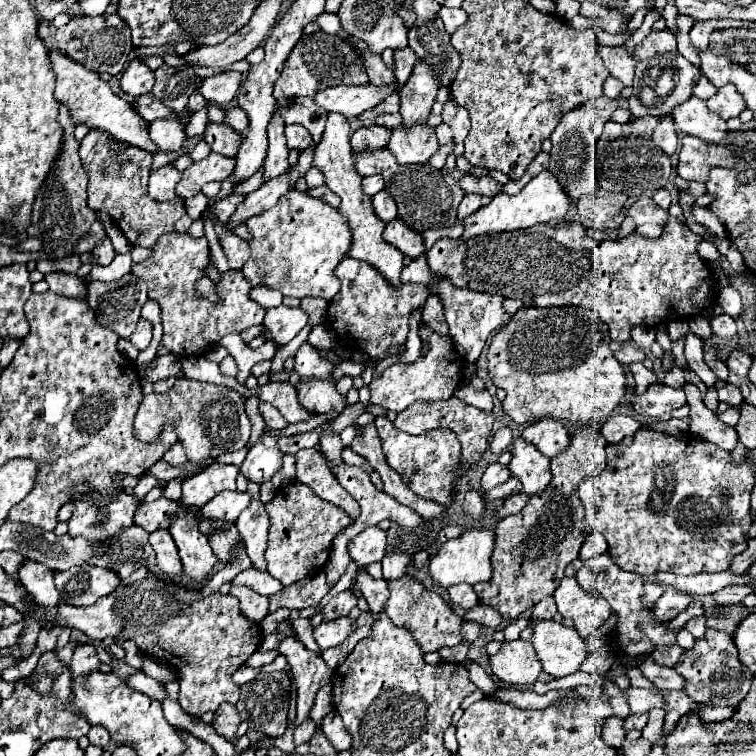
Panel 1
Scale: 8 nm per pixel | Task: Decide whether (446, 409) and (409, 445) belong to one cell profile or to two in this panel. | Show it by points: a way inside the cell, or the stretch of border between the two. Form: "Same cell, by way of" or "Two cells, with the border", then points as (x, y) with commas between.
Two cells, with the border (394, 422), (395, 428), (412, 436), (419, 436), (419, 434), (424, 434), (429, 430), (443, 428), (455, 432), (462, 446), (461, 468), (463, 470)

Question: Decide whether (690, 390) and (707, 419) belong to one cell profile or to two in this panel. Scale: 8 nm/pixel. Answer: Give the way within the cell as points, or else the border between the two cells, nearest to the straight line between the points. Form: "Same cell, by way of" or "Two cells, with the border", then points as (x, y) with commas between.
Same cell, by way of (698, 405)

